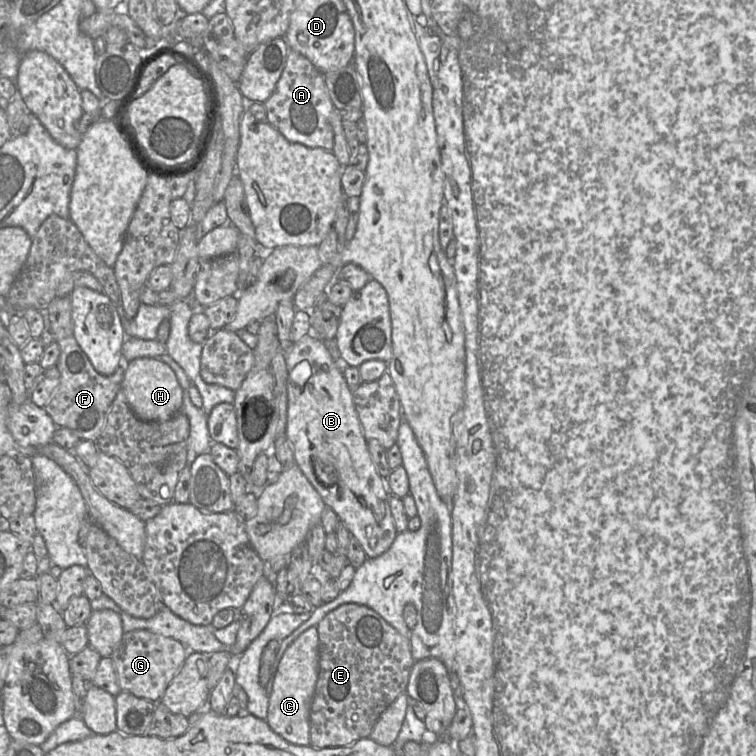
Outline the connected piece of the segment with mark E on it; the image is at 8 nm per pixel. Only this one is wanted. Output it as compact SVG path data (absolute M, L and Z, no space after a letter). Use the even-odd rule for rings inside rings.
M342 604L330 611L318 624L319 672L310 706L310 746L329 748L348 746L369 737L381 714L403 692L406 692L414 659L410 639L402 636L371 608Z

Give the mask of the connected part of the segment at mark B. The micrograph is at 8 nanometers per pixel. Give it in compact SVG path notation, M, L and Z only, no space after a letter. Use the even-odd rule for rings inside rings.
M306 334L304 335L298 342L294 343L291 349L287 352L286 357L286 366L288 370L288 378L287 378L287 396L288 396L288 408L287 408L287 425L286 425L286 436L293 444L294 450L294 459L295 463L299 466L303 474L309 480L309 482L313 485L316 491L321 496L322 500L324 501L326 507L332 509L342 521L351 535L355 537L359 543L361 544L367 558L376 558L386 552L392 543L394 542L398 532L395 528L395 522L391 513L390 504L389 504L389 496L391 493L387 489L385 480L383 479L372 461L371 454L369 452L368 443L364 436L362 426L360 420L358 418L358 413L355 409L353 398L352 398L352 391L347 384L347 381L343 374L343 369L341 369L337 363L333 360L329 350L327 349L323 340L318 338L314 334ZM302 361L308 361L311 365L312 374L311 377L305 383L298 383L294 379L293 369ZM332 469L332 472L335 474L335 481L331 482L325 479L326 475L329 474Z

